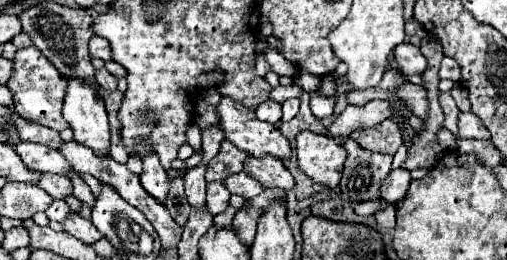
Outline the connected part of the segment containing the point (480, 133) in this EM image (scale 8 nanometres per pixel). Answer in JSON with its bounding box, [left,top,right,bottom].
[458,113,490,141]

